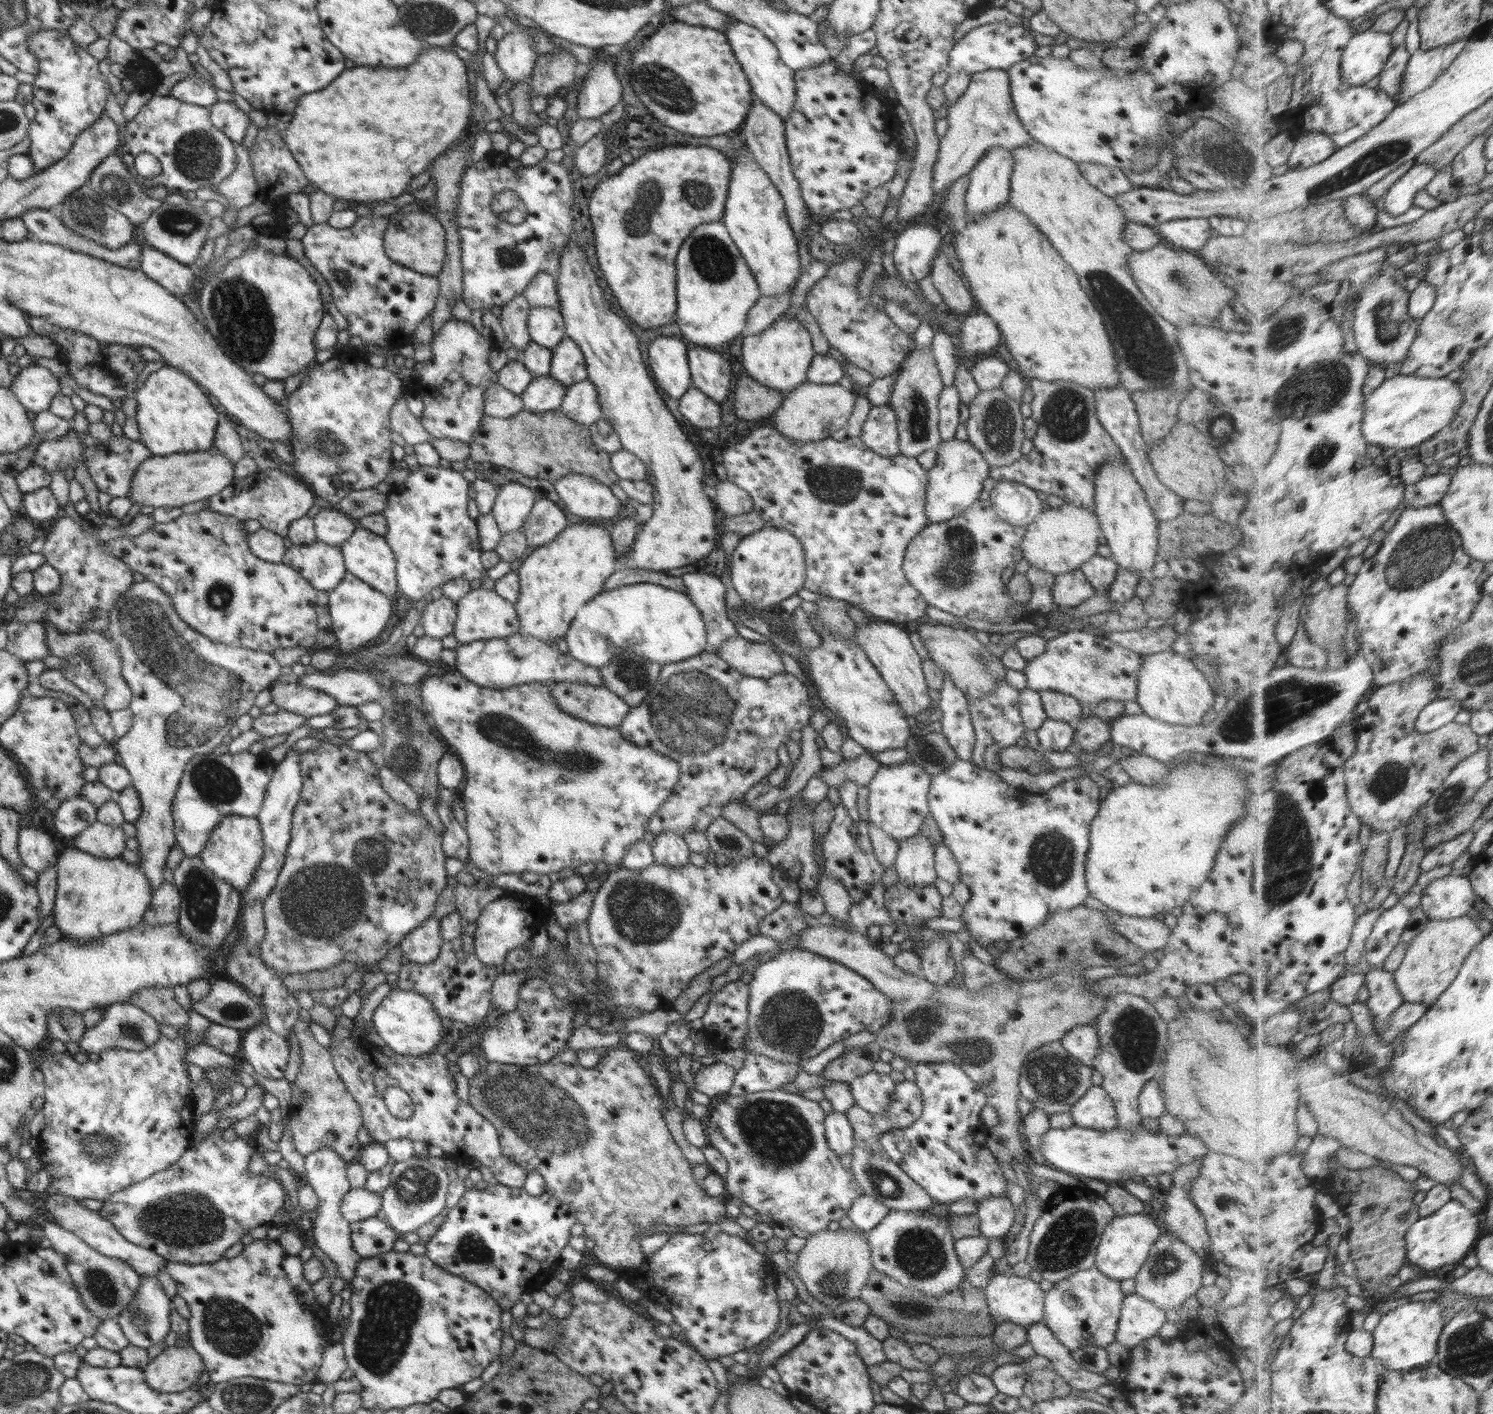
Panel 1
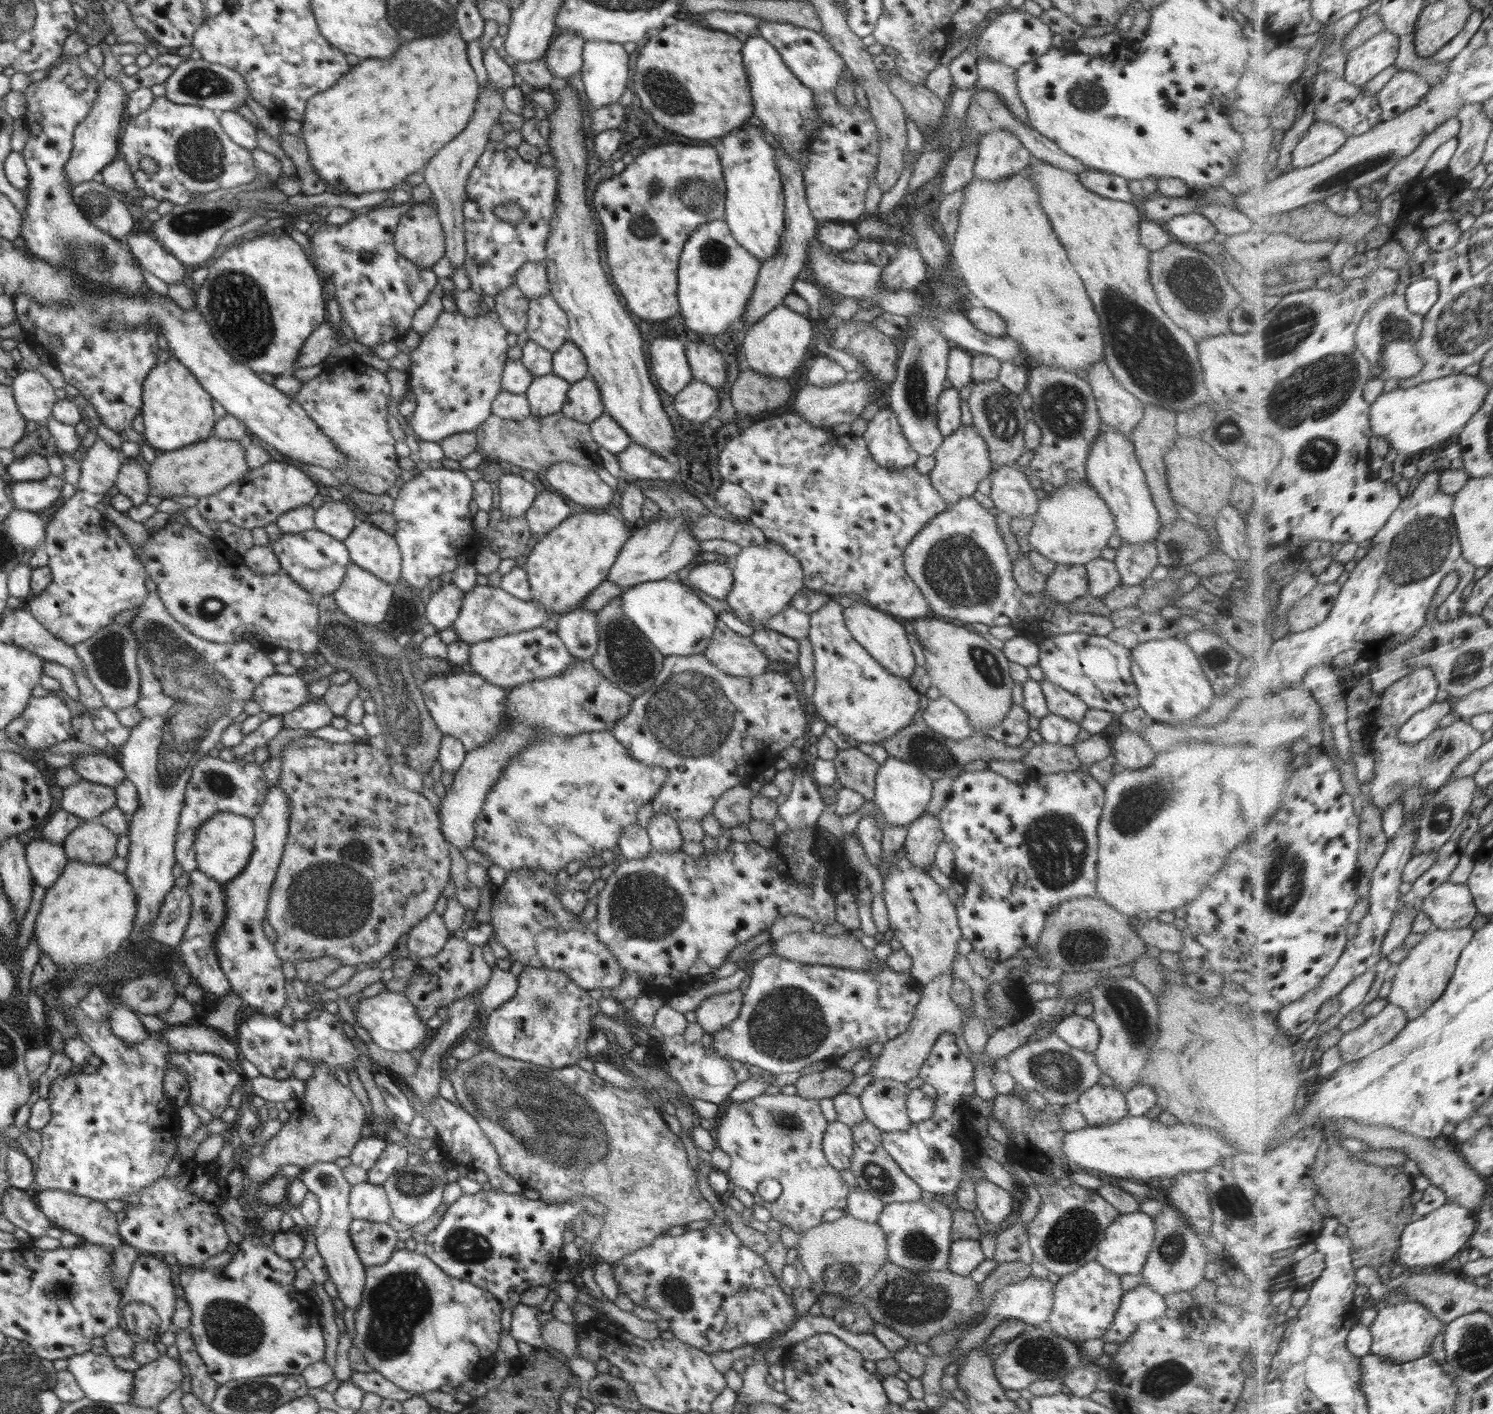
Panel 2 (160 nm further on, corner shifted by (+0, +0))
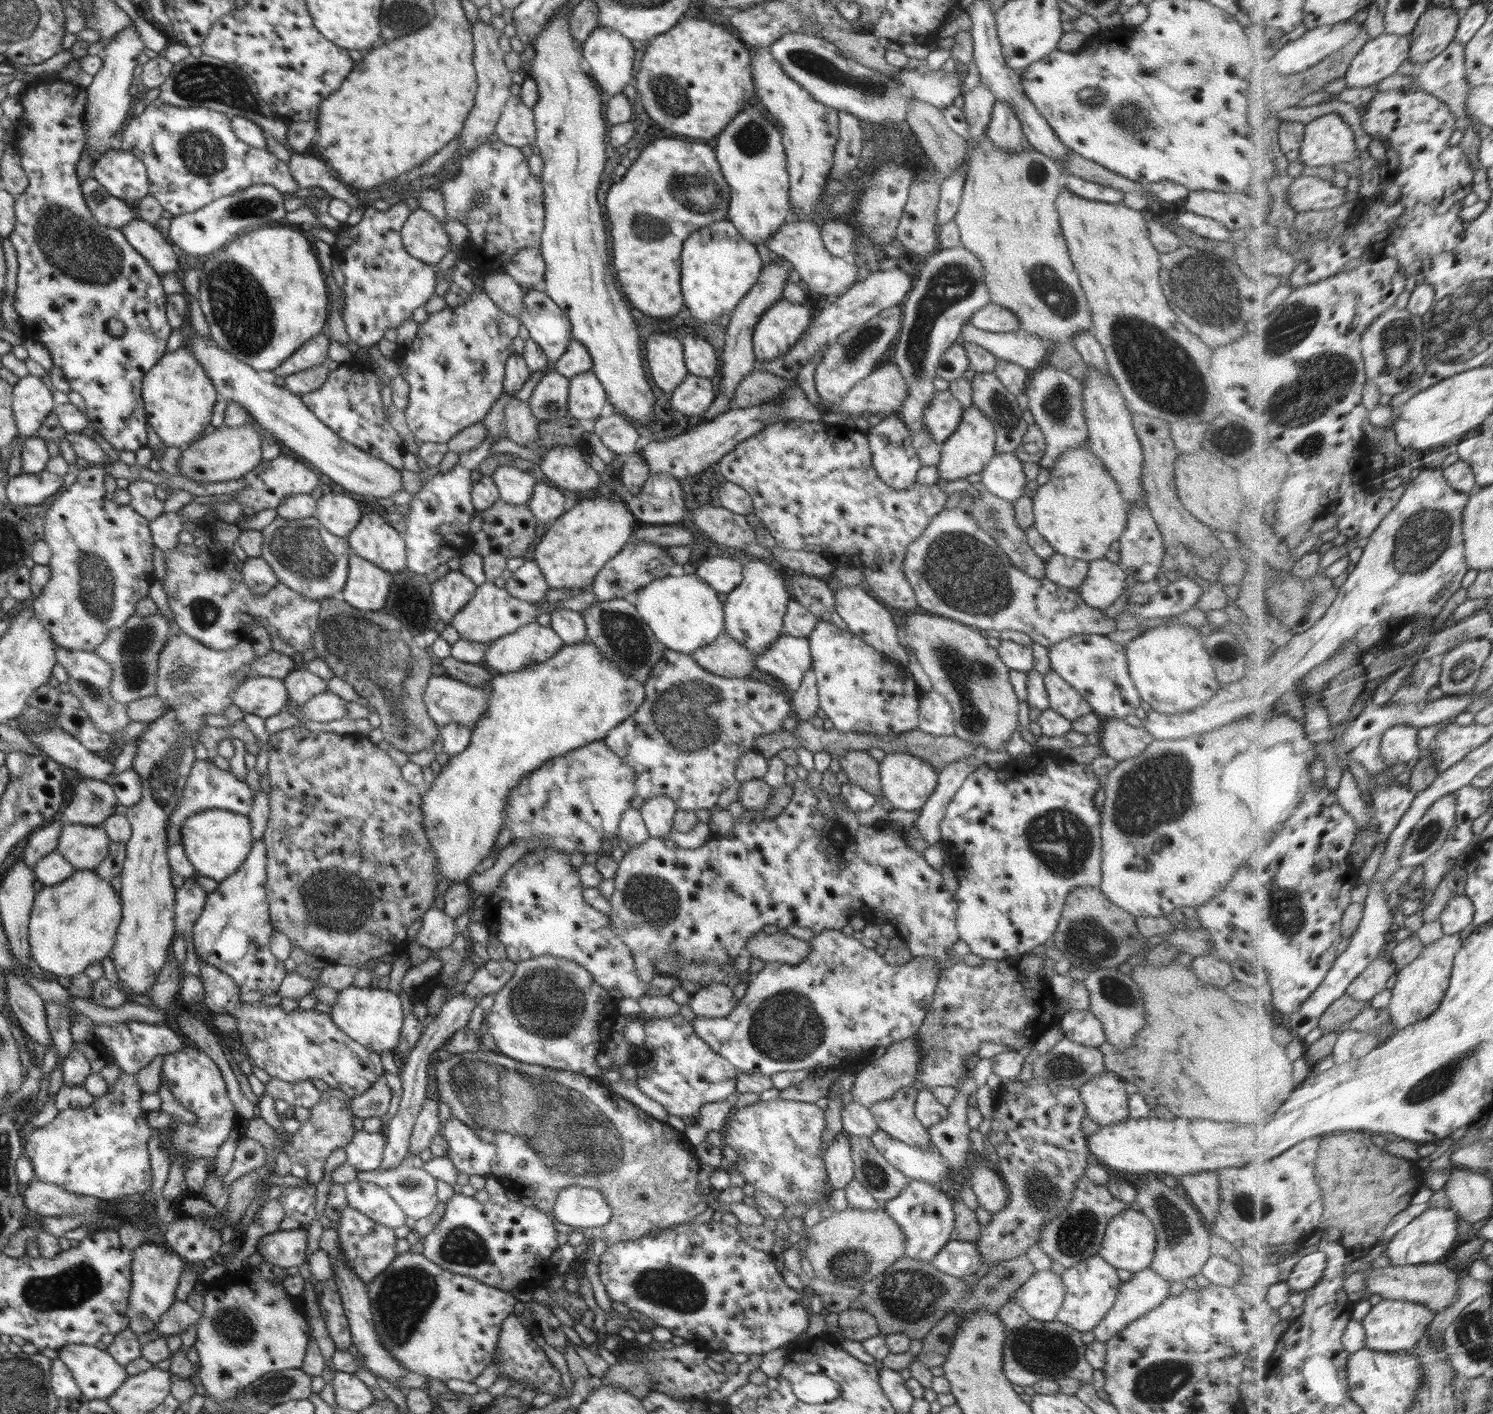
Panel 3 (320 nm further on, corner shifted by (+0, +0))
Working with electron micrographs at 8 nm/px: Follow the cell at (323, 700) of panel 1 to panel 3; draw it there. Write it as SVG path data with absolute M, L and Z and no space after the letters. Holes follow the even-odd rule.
M256 676L244 679L231 701L244 713L267 719L284 710L289 697L283 679Z

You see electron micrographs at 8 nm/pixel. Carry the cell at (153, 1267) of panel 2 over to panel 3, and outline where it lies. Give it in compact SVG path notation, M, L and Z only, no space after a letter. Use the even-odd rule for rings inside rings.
M150 1241L131 1251L131 1257L132 1288L127 1317L130 1319L129 1328L140 1336L155 1329L155 1324L161 1320L161 1314L176 1302L175 1292L182 1276L183 1260L172 1249Z

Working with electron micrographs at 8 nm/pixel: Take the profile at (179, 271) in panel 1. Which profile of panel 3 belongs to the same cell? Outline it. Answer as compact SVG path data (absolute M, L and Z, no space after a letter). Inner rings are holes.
M134 218L121 228L126 240L139 252L160 277L176 270L178 259L172 245L164 238L158 226Z

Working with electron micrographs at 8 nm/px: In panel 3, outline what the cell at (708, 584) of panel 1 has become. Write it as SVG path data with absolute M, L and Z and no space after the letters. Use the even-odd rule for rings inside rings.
M714 556L706 560L694 571L705 583L716 592L732 592L743 579L742 558Z

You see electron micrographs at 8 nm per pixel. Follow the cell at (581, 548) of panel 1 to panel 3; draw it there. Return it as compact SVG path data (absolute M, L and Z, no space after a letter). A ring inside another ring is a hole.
M580 497L577 505L547 525L543 540L535 548L534 563L542 571L550 589L589 589L604 564L623 550L637 521L618 498Z

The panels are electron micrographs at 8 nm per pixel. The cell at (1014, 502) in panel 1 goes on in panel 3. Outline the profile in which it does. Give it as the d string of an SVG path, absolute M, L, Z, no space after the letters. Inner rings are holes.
M1014 453L995 454L991 459L982 472L984 486L996 496L1015 504L1024 495L1024 486L1028 483L1023 463Z

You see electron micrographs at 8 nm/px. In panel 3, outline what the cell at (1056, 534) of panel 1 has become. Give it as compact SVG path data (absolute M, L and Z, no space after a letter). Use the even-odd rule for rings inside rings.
M1089 446L1072 448L1057 459L1052 468L1052 478L1047 484L1036 487L1037 491L1032 499L1036 532L1054 548L1056 554L1088 562L1104 559L1104 555L1111 550L1112 543L1120 539L1127 525L1127 504L1120 487L1116 480L1112 480L1099 458L1090 452Z

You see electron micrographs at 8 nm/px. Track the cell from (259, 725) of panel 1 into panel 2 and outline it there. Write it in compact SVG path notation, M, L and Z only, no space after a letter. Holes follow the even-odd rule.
M323 698L306 701L298 705L294 710L283 715L282 728L302 728L302 730L316 730L322 726L330 726L333 712L328 708Z

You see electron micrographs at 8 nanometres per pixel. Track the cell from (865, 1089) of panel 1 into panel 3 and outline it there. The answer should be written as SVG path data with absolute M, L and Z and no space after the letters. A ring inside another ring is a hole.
M903 1086L893 1094L892 1098L885 1098L869 1108L874 1120L877 1122L880 1130L883 1130L888 1136L900 1140L904 1144L909 1144L920 1150L927 1150L932 1139L927 1128L916 1118L915 1104L917 1099L917 1089L914 1086Z

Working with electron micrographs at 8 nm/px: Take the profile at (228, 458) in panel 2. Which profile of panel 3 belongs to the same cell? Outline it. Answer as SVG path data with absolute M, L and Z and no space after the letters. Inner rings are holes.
M256 425L220 426L212 434L185 446L180 450L181 459L177 463L180 475L202 483L228 482L244 477L262 461L262 440L256 430Z

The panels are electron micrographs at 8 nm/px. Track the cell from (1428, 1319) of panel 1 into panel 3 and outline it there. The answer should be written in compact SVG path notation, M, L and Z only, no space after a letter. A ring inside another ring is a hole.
M1383 1299L1363 1320L1367 1330L1367 1347L1384 1352L1412 1352L1421 1343L1438 1312L1411 1300Z

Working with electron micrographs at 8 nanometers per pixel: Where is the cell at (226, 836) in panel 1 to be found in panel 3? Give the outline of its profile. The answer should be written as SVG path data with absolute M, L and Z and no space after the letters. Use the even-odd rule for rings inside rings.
M220 808L193 812L184 820L180 832L186 856L195 872L218 884L237 872L254 843L250 817Z

